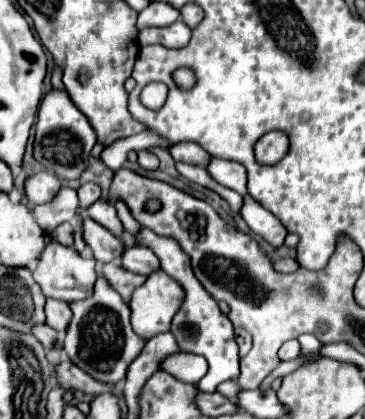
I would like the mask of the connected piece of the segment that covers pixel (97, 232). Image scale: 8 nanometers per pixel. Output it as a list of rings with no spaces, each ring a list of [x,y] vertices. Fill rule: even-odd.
[[[89,216],[83,218],[83,238],[87,242],[87,246],[93,250],[93,256],[97,262],[113,262],[113,260],[121,260],[123,252],[125,252],[125,246],[123,242],[113,236],[105,226],[97,224],[95,220],[91,220]],[[117,252],[117,256],[115,256]]]

